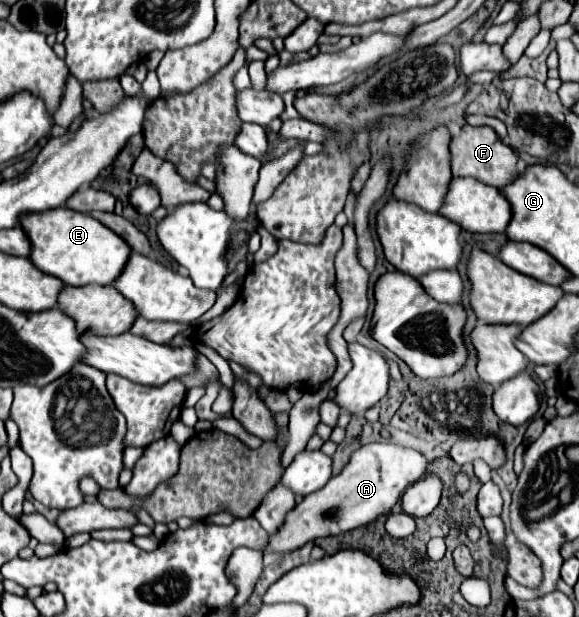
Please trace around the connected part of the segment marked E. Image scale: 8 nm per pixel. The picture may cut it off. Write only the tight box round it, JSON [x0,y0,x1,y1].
[21,206,131,286]

